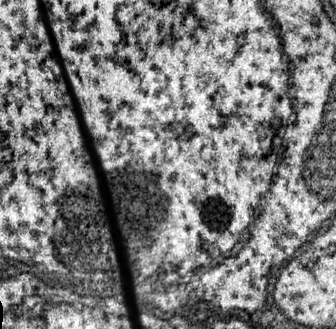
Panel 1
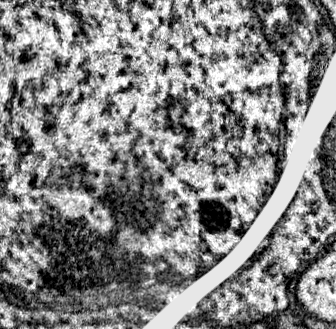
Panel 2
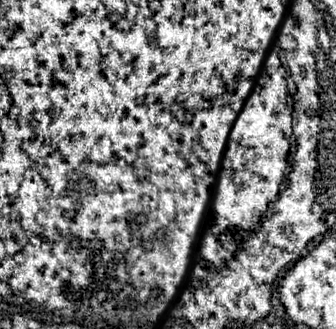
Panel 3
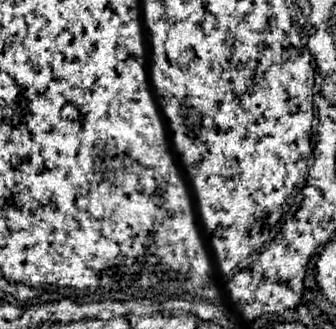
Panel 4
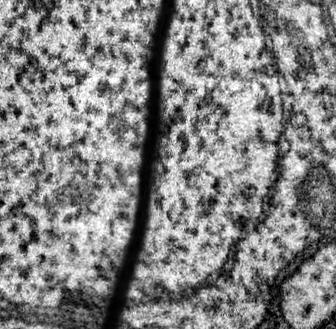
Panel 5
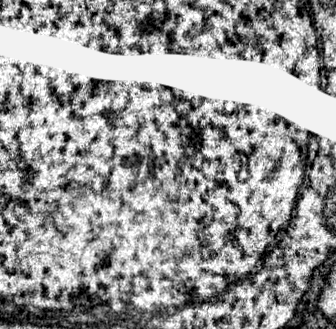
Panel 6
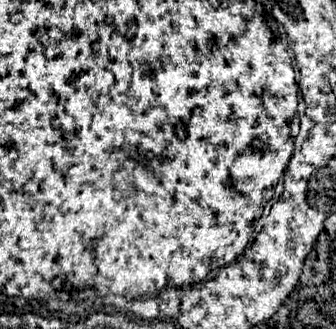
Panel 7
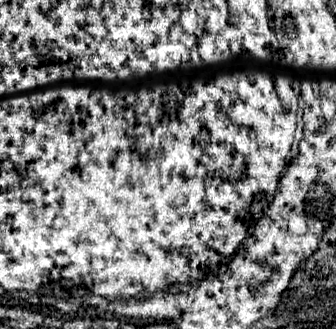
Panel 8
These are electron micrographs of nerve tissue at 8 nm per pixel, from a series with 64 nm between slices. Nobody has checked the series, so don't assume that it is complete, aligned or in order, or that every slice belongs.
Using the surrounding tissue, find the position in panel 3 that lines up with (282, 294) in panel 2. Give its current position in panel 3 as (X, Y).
(259, 298)

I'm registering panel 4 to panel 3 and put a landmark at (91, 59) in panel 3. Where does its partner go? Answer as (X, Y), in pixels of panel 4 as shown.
(117, 35)

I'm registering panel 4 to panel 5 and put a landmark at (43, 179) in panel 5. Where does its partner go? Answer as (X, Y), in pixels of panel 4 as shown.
(73, 158)

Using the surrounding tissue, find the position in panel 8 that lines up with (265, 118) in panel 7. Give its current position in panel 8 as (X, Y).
(261, 107)

